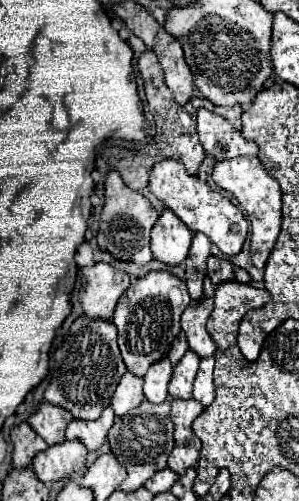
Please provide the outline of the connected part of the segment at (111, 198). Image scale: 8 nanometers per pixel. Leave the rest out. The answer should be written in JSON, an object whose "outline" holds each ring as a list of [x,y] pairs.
{"outline":[[[109,170],[107,178],[105,178],[105,206],[101,212],[99,232],[97,232],[99,248],[107,250],[117,260],[147,264],[151,260],[149,232],[151,232],[157,218],[159,218],[159,212],[151,206],[151,202],[141,192],[131,190],[123,182],[119,172]]]}

